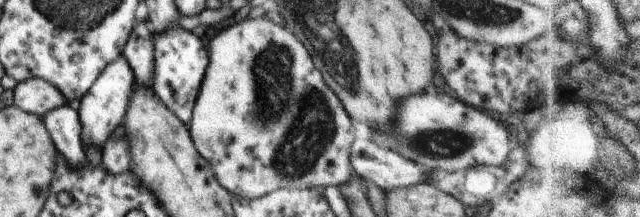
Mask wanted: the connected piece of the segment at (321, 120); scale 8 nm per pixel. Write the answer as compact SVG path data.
M264 16L257 19L248 17L243 22L238 22L238 24L226 28L226 30L212 38L209 43L209 65L202 79L202 84L193 106L193 117L190 119L188 127L196 150L210 163L212 172L214 172L218 182L234 196L252 200L263 197L278 189L341 187L343 184L349 183L353 175L350 149L356 139L354 127L350 119L341 100L325 83L323 74L314 66L310 53L307 52L306 47L297 39L297 36L290 28L275 24Z

